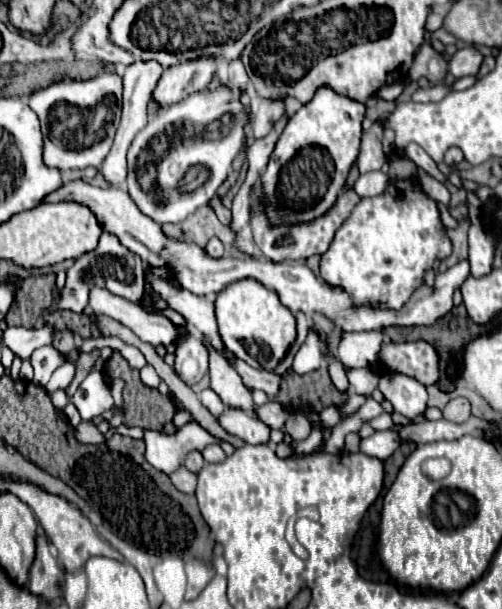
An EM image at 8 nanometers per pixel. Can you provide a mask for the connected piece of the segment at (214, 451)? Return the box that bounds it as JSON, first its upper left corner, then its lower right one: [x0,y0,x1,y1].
[203,444,225,462]

